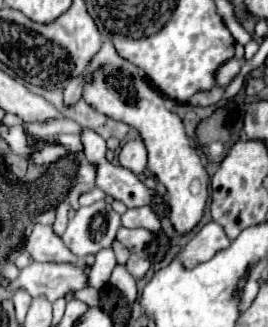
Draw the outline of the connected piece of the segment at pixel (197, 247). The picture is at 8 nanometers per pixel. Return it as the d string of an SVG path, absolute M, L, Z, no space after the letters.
M208 222L186 246L182 246L174 260L178 260L184 268L194 268L196 264L210 260L216 252L228 246L230 242L224 228L220 228L216 222Z

